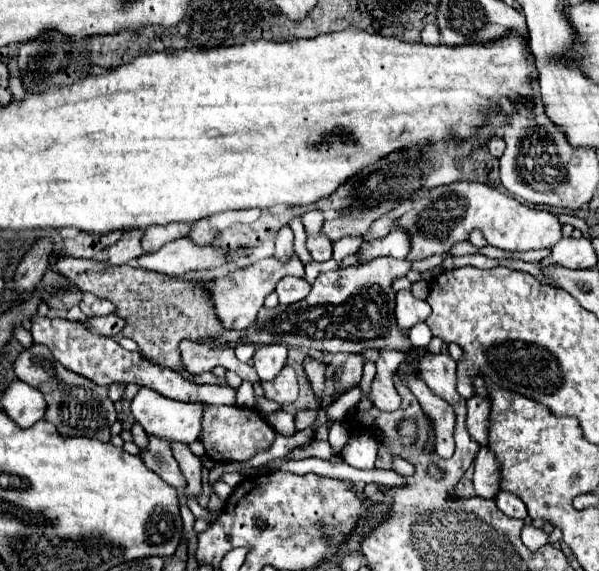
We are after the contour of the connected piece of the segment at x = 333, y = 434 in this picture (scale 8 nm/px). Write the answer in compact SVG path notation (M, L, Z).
M333 423L329 429L329 445L333 449L333 459L341 457L341 449L345 447L345 443L349 441L349 429L345 427L345 423Z

